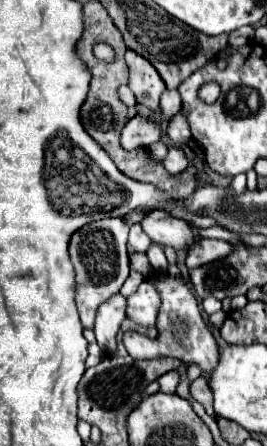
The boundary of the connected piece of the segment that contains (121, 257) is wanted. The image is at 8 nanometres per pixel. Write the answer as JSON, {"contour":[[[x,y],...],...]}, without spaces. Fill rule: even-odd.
{"contour":[[[103,218],[79,228],[71,236],[69,256],[75,268],[75,300],[85,328],[93,328],[97,306],[117,294],[129,276],[129,256],[125,250],[127,232],[129,226],[121,218]]]}

